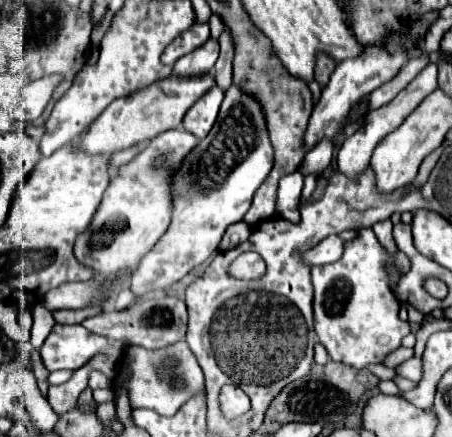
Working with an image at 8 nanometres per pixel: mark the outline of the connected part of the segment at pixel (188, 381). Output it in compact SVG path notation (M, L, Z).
M187 342L171 344L171 348L159 348L159 352L147 352L147 348L127 346L125 356L119 362L119 370L127 378L127 396L131 408L149 408L163 416L173 416L191 396L199 392L205 394L205 380L195 354L189 350Z

